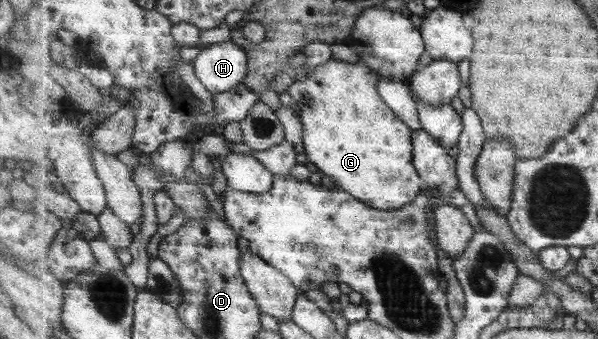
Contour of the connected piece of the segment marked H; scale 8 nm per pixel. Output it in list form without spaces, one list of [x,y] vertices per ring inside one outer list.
[[[231,39],[204,47],[192,61],[196,75],[213,94],[234,89],[248,74],[247,53]]]

